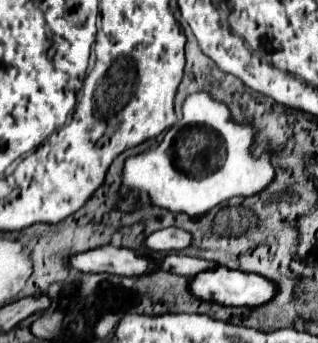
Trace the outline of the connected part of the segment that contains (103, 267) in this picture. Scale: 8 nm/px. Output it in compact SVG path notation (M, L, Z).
M104 245L68 259L68 267L82 273L108 273L108 275L142 275L148 273L150 259L136 255L132 249Z

